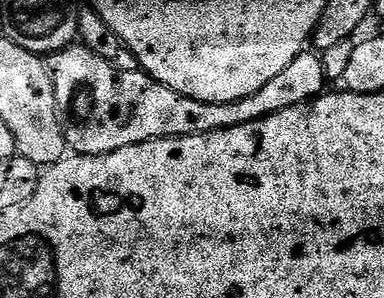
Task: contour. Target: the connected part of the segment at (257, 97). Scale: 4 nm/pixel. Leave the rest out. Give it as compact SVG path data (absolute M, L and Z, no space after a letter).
M82 45L56 52L51 56L50 70L64 139L78 155L105 155L155 139L208 135L227 127L246 125L250 121L282 113L282 109L310 103L325 94L330 83L321 56L308 49L294 57L294 61L290 61L278 77L262 85L258 93L250 93L250 97L229 103L194 101L162 85L142 70L114 69L110 61L102 61L98 53L90 53L90 49Z

